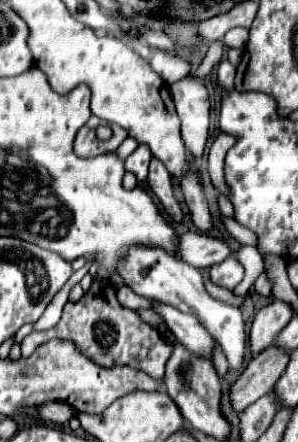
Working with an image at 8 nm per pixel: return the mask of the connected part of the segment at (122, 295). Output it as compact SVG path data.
M123 285L117 292L117 298L119 302L127 308L133 309L135 311L139 309L145 309L145 303L151 308L151 303L153 299L141 297L137 295L130 287Z

